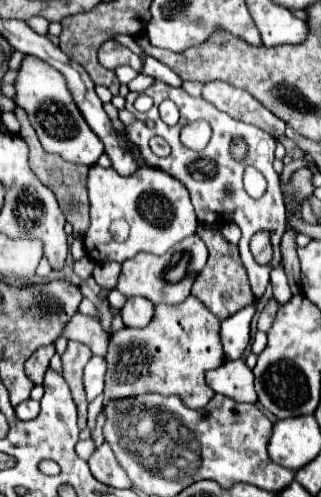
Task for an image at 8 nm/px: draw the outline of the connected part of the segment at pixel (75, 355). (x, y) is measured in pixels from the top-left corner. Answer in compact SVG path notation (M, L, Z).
M69 341L67 349L61 357L63 363L63 377L71 389L73 401L77 405L77 413L79 413L79 429L83 431L87 427L87 399L85 399L85 391L83 391L83 367L87 365L87 361L93 357L93 353L89 351L87 345L79 343L79 341Z

